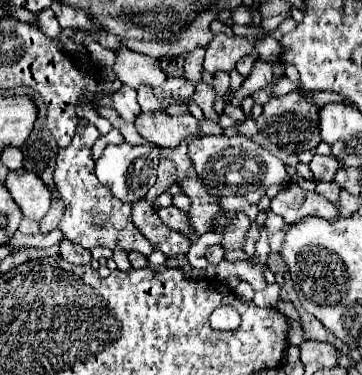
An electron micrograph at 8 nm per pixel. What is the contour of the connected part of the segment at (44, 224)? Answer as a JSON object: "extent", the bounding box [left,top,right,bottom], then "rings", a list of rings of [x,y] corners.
{"extent":[40,193,64,233],"rings":[[[52,193],[52,195],[54,195],[52,197],[52,207],[44,215],[44,219],[40,221],[40,231],[42,233],[50,233],[52,229],[56,229],[58,223],[60,223],[60,219],[62,219],[62,215],[64,215],[64,203],[62,203],[62,199],[56,193]]]}

